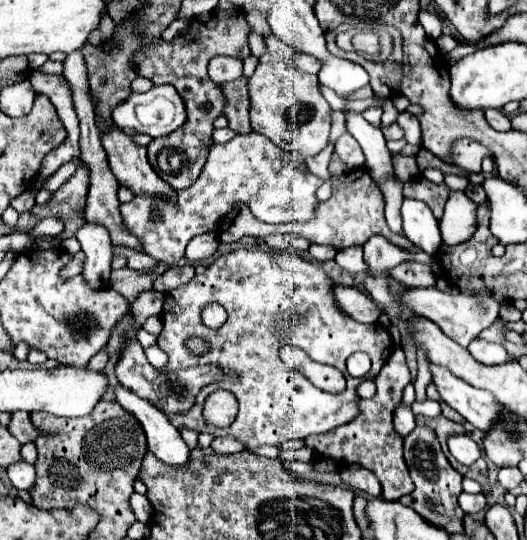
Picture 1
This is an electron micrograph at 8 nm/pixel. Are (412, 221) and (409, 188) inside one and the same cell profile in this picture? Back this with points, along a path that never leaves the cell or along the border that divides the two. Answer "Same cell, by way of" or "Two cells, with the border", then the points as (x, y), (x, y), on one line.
Two cells, with the border (404, 198), (425, 202), (439, 221)

